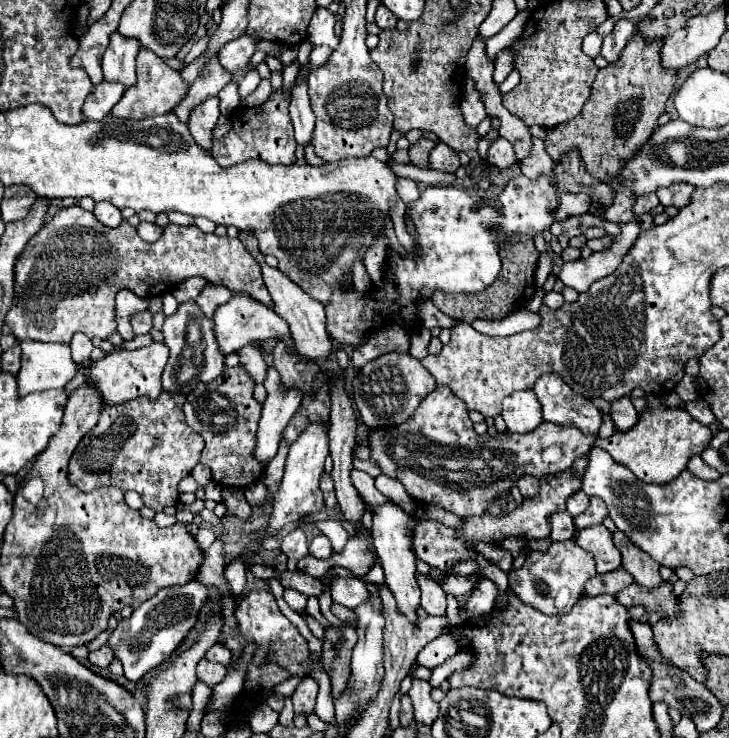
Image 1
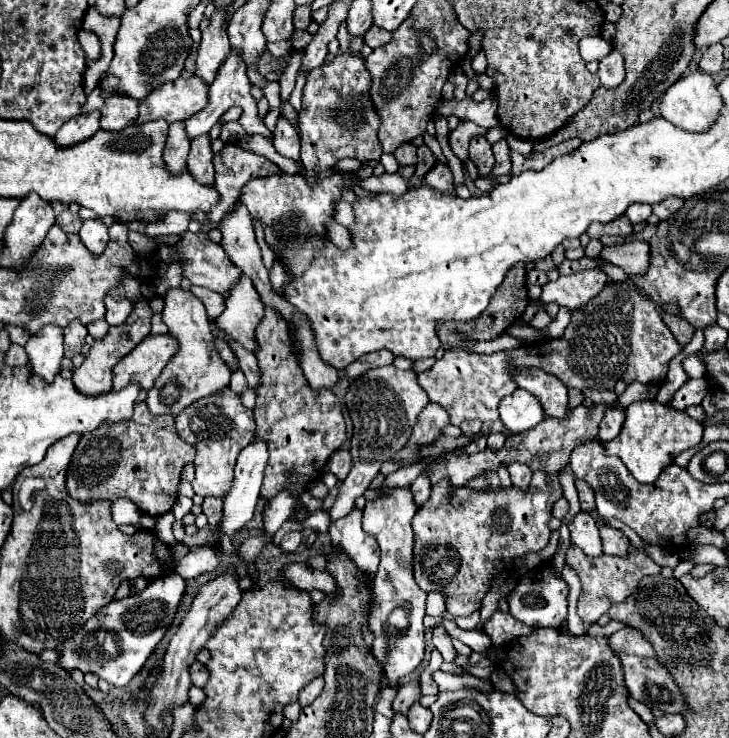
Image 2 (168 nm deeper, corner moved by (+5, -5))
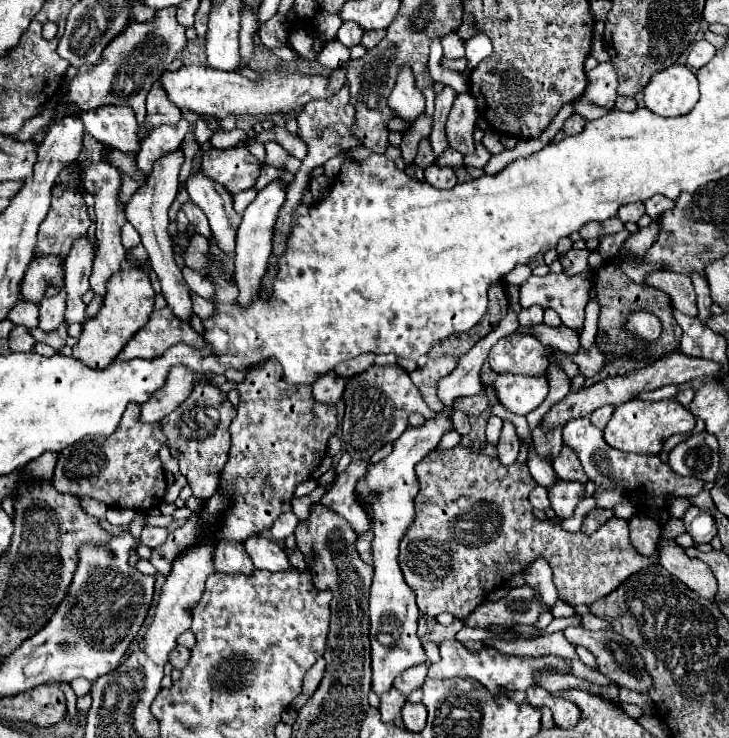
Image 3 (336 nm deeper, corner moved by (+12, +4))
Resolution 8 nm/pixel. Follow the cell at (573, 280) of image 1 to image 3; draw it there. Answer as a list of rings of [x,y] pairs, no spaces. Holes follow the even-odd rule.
[[[588,271],[576,277],[566,277],[564,273],[548,273],[544,277],[530,275],[520,287],[520,305],[540,305],[542,309],[554,309],[560,315],[562,323],[580,335],[584,329],[584,309],[588,303],[588,281],[584,281],[584,277],[588,277]]]

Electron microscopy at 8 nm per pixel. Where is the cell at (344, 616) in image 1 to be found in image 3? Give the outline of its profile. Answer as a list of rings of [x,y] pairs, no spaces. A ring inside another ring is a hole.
[[[284,548],[284,551],[288,555],[289,560],[294,567],[299,568],[300,571],[306,571],[307,564],[305,562],[305,557],[298,548],[293,550]]]

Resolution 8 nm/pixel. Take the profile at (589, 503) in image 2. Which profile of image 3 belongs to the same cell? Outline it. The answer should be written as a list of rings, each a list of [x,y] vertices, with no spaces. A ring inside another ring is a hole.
[[[568,445],[562,447],[562,451],[558,453],[558,457],[552,461],[552,467],[554,467],[554,471],[556,471],[558,477],[574,479],[574,481],[588,481],[588,477],[584,473],[584,469],[582,469],[576,453]]]

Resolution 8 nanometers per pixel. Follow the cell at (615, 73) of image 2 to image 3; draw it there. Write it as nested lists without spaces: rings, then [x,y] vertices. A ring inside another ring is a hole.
[[[600,63],[596,69],[588,73],[588,85],[584,95],[598,107],[612,109],[616,101],[616,73],[612,69],[612,63]]]

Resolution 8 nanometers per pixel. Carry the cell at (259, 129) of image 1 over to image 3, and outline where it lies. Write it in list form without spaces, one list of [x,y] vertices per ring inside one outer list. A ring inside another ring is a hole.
[[[238,145],[232,149],[210,149],[202,155],[202,165],[200,171],[224,185],[232,193],[240,193],[250,189],[258,175],[260,175],[260,163],[250,155],[248,147]]]

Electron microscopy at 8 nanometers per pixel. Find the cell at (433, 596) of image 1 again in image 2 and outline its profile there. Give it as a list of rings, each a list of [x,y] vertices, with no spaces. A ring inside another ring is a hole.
[[[433,626],[433,644],[441,652],[441,656],[443,656],[445,662],[451,662],[455,658],[457,652],[455,652],[455,648],[451,644],[449,632],[443,626]]]

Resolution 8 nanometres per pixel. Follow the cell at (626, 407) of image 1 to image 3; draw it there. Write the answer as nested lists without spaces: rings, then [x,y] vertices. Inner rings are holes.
[[[604,405],[604,407],[600,407],[600,409],[596,409],[596,411],[592,411],[592,413],[590,413],[590,421],[592,421],[592,425],[594,425],[594,427],[604,429],[604,427],[606,427],[606,423],[610,421],[612,413],[614,413],[614,405]]]

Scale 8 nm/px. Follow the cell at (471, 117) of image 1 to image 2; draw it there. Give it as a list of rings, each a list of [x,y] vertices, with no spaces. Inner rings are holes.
[[[461,122],[449,136],[449,144],[455,152],[455,156],[459,156],[461,160],[467,158],[467,152],[469,152],[469,142],[473,136],[479,136],[479,134],[485,134],[487,130],[477,126],[475,122]]]

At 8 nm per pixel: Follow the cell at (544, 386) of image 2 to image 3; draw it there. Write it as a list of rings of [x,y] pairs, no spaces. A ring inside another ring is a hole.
[[[512,333],[500,339],[490,353],[490,367],[496,373],[544,375],[548,369],[546,347],[530,333]]]

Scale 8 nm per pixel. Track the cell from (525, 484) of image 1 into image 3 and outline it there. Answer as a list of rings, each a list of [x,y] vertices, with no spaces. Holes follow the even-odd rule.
[[[504,421],[496,449],[498,449],[498,459],[502,465],[512,465],[516,461],[520,451],[520,439],[516,435],[516,427],[510,421]]]

